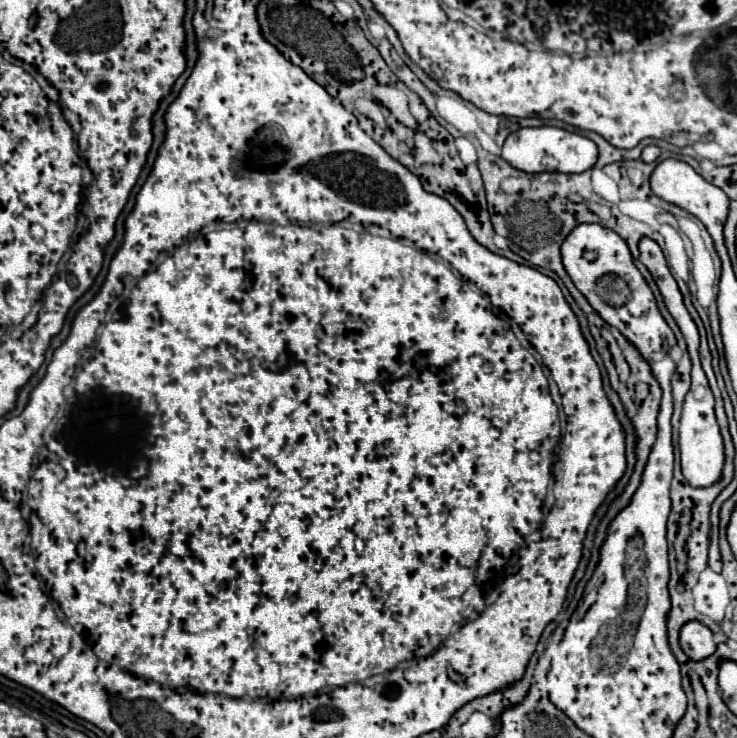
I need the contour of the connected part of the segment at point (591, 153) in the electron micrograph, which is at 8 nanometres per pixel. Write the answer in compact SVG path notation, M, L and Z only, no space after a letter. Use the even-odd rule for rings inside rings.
M525 127L525 129L511 133L505 139L505 145L501 147L501 157L511 167L525 171L525 173L547 171L543 165L545 157L553 157L557 161L555 171L559 171L559 173L583 173L597 163L597 145L579 133L571 133L571 131L559 129L559 127Z

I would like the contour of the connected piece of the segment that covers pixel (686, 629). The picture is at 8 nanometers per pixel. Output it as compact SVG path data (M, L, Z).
M687 621L681 627L679 643L681 643L681 649L685 651L685 655L693 661L705 659L715 651L713 633L701 621Z

